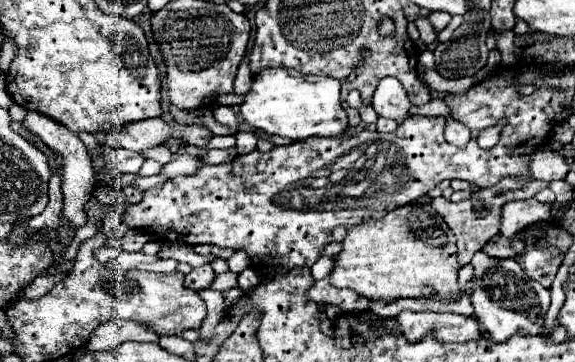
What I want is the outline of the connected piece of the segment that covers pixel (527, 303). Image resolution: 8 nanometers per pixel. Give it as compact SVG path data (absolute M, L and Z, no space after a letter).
M477 252L473 256L473 266L475 292L471 294L471 302L475 306L475 316L489 330L491 340L505 342L513 334L539 336L543 332L545 314L551 304L549 290L543 288L539 282L527 278L515 260L497 260L489 258L485 252Z

